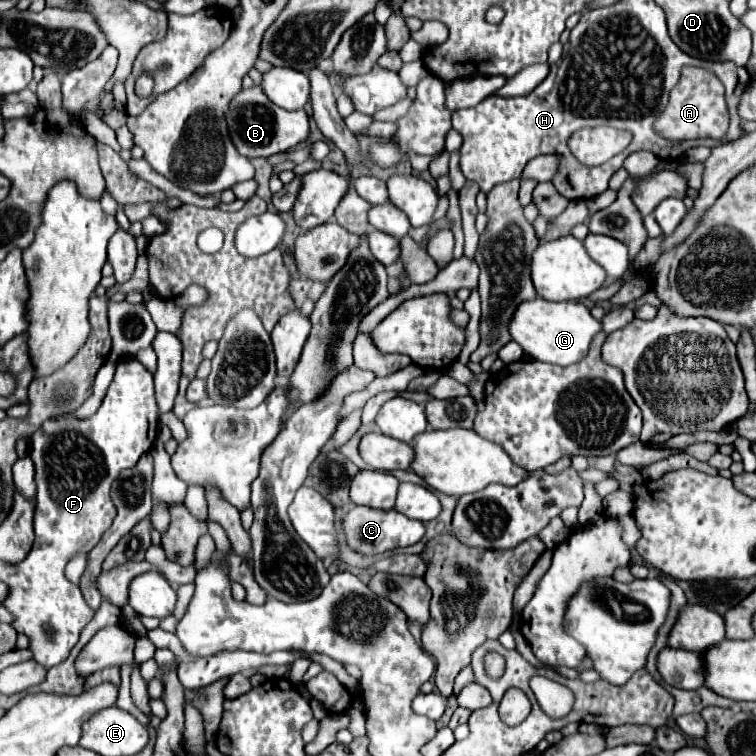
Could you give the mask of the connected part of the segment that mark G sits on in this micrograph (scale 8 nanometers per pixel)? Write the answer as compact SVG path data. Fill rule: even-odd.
M541 297L519 303L509 323L511 339L517 341L527 355L531 355L537 361L555 363L555 365L571 365L583 359L583 355L587 355L589 351L589 343L593 335L599 331L601 331L601 323L593 319L589 309L581 301L553 303Z

